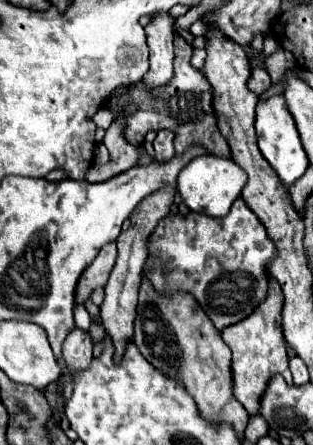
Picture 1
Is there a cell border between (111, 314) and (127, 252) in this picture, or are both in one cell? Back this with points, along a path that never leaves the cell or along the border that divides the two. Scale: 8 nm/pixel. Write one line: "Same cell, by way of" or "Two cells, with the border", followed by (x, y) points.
Same cell, by way of (113, 303)

